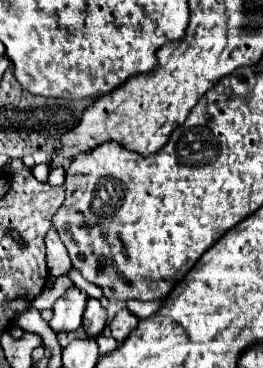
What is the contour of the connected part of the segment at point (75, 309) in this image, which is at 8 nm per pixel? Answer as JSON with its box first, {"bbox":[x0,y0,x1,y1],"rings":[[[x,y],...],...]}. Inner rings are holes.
{"bbox":[49,289,87,335],"rings":[[[71,289],[67,291],[63,297],[59,297],[55,301],[55,315],[49,321],[51,329],[59,335],[59,333],[69,333],[81,327],[81,317],[83,317],[83,309],[85,309],[85,301],[87,301],[87,293],[81,289]]]}

